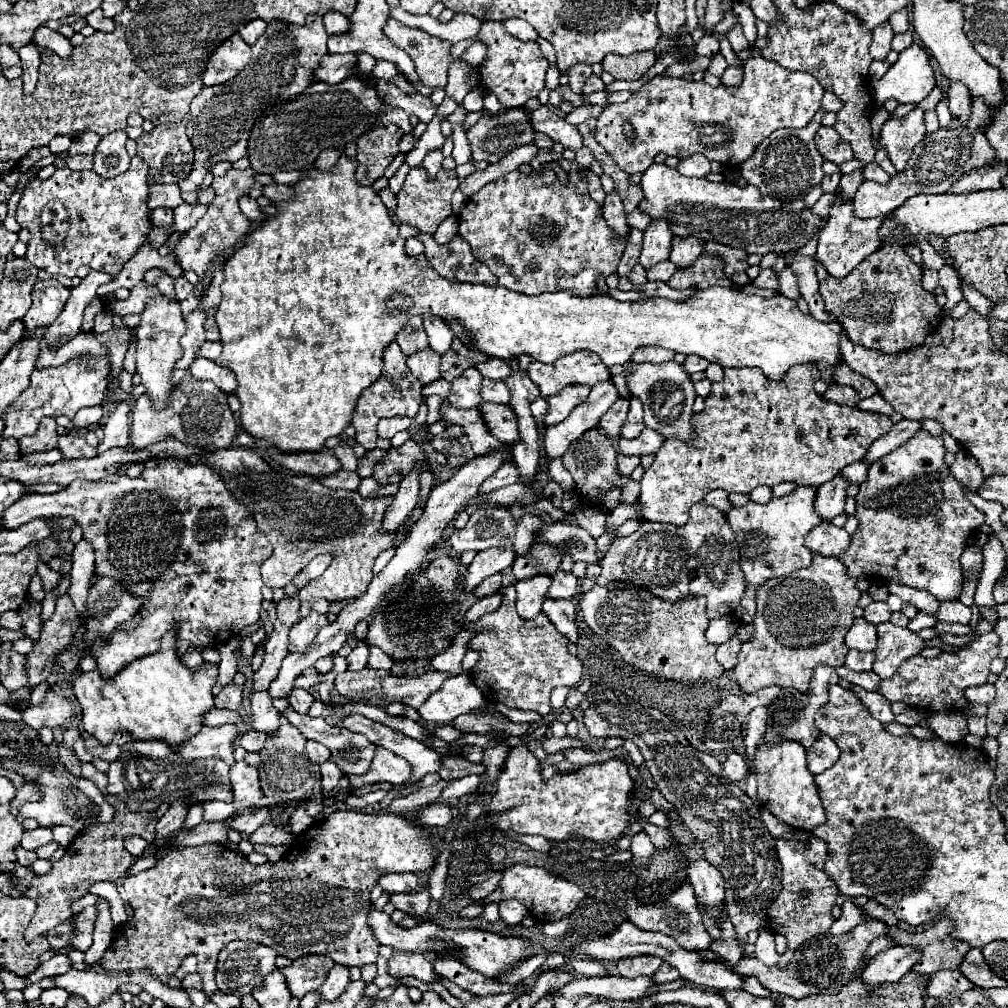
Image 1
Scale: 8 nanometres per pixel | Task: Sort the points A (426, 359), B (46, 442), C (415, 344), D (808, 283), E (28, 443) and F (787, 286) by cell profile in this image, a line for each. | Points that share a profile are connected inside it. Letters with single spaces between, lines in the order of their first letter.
A
B E
C
D
F

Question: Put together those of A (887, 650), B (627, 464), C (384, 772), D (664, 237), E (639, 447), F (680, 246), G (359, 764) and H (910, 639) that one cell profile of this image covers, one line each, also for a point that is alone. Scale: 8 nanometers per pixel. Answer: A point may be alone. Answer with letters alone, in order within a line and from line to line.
A H
B
C
D
E
F
G

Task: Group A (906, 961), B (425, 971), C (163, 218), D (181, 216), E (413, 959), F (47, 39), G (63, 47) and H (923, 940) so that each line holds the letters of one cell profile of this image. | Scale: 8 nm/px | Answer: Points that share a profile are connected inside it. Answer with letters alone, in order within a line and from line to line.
A
B E
C
D
F G
H

